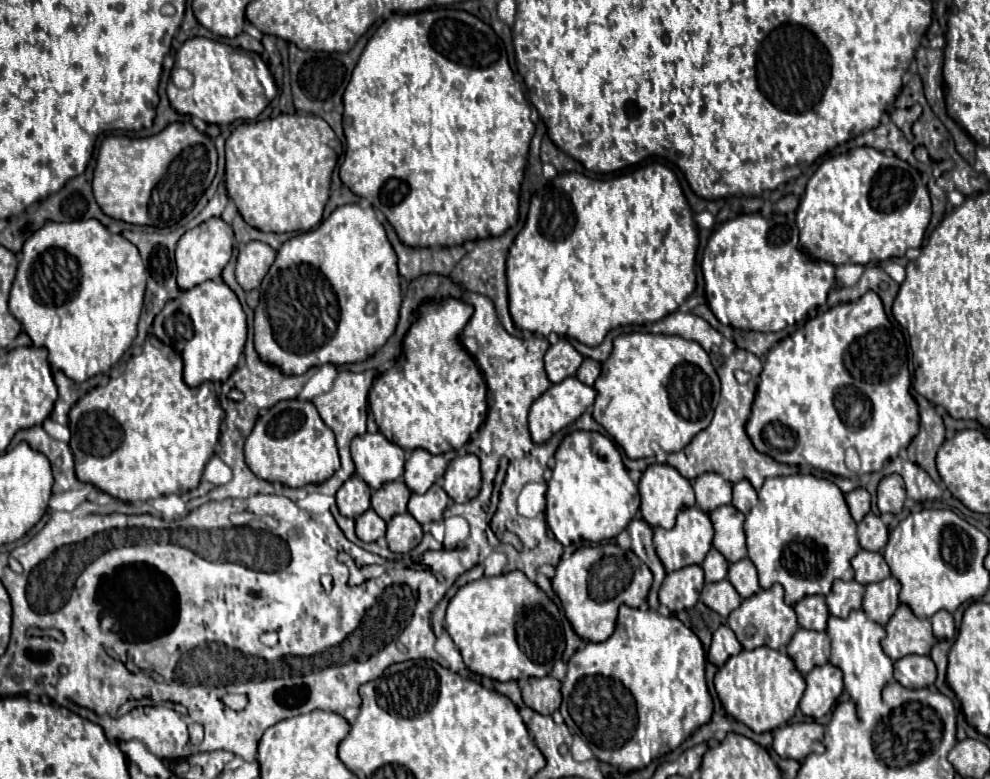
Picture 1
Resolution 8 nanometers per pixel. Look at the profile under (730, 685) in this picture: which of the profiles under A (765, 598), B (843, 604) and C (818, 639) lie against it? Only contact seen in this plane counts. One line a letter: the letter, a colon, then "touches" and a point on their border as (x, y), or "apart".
A: touches (762, 646)
B: apart
C: touches (794, 663)

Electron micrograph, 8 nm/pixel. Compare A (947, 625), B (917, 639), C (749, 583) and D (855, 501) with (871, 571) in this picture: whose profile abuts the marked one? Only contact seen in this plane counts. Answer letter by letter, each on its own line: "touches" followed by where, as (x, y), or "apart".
A: apart
B: apart
C: apart
D: apart

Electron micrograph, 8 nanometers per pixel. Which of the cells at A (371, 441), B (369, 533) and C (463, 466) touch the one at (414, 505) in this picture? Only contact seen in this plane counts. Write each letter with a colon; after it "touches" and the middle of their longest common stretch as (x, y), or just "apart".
A: apart
B: apart
C: touches (445, 491)

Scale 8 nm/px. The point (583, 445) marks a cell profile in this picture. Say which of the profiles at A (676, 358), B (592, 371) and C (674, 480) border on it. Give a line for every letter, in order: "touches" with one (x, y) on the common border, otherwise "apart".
A: touches (614, 442)
B: apart
C: touches (639, 496)

